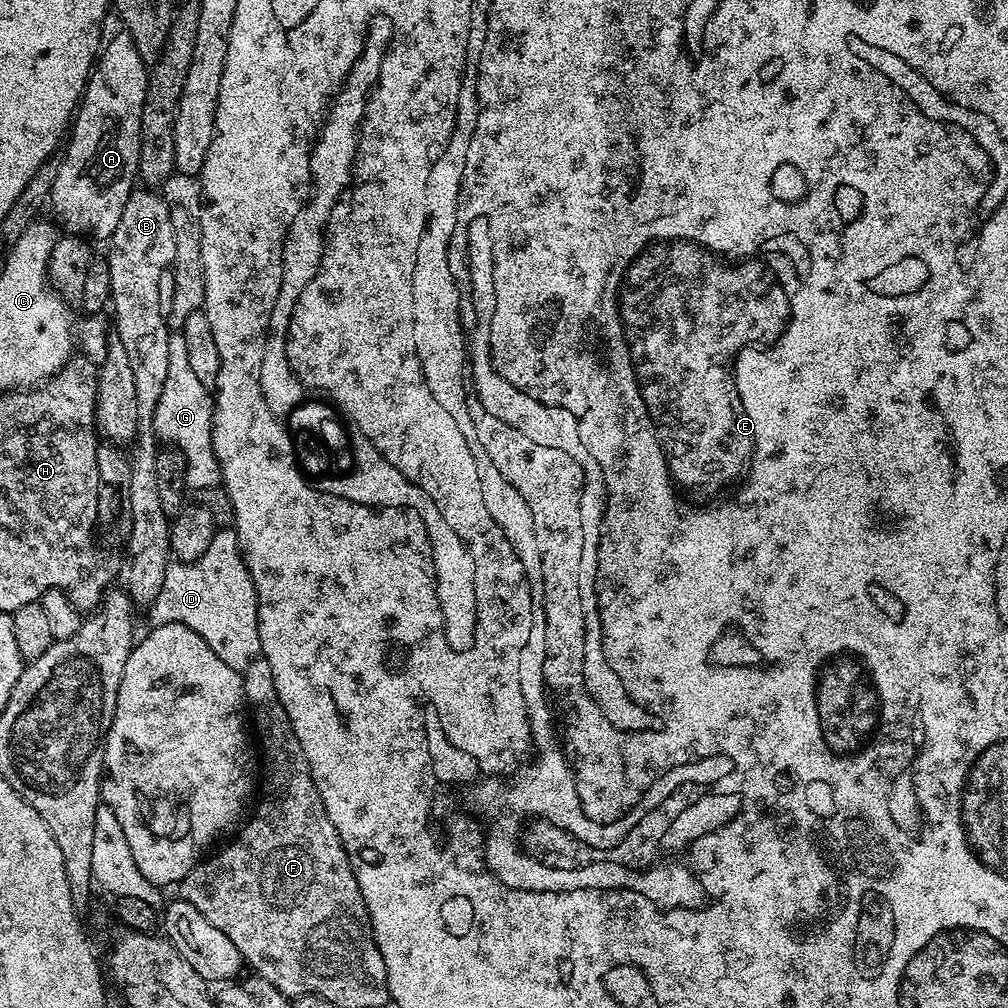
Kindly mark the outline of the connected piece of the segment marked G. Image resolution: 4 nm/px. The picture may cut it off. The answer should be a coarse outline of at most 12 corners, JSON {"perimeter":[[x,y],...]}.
{"perimeter":[[170,335],[156,435],[186,458],[186,485],[222,484],[213,393]]}

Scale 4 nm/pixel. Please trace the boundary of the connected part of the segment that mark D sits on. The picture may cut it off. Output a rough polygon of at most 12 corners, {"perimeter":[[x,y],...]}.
{"perimeter":[[235,531],[169,563],[153,625],[184,624],[242,670],[261,655]]}

